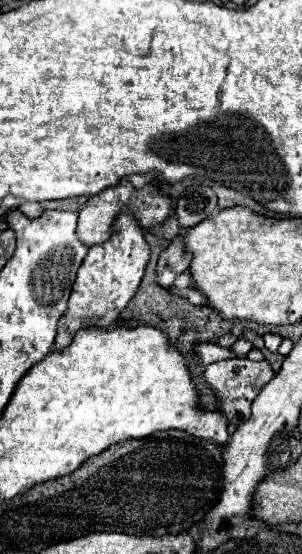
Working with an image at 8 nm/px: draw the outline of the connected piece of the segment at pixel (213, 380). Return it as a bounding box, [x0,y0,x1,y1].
[203,358,273,424]

